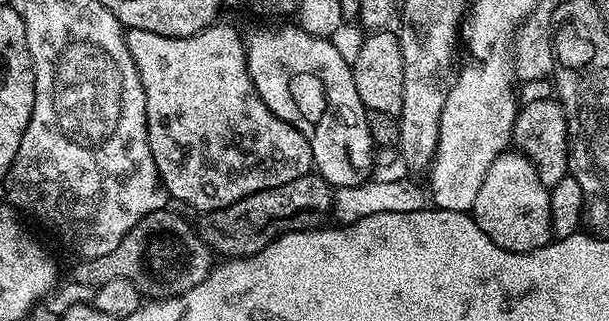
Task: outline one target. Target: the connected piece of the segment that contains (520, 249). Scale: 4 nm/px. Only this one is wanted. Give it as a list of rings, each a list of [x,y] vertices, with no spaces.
[[[517,151],[502,153],[488,167],[472,210],[474,221],[500,248],[509,253],[531,253],[550,244],[550,189],[540,179],[534,162]]]

